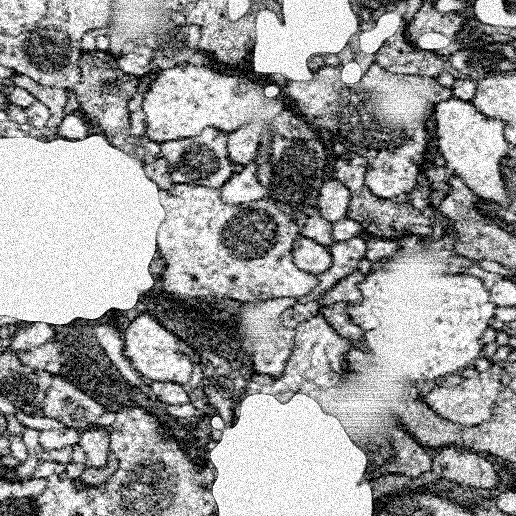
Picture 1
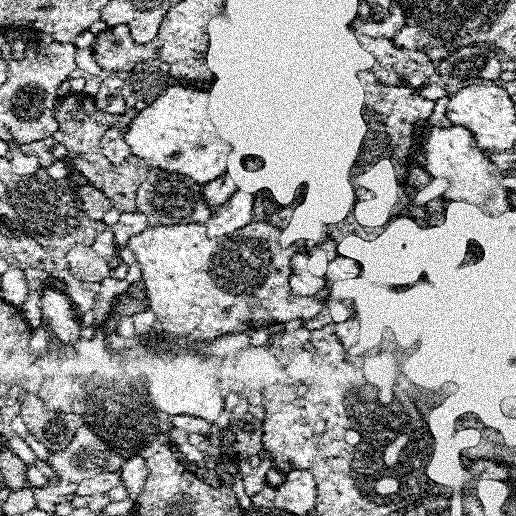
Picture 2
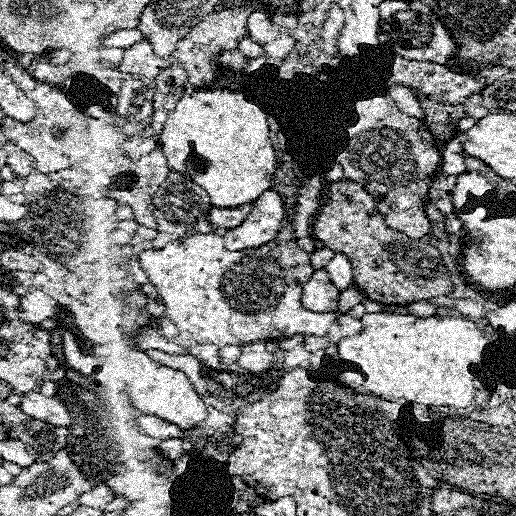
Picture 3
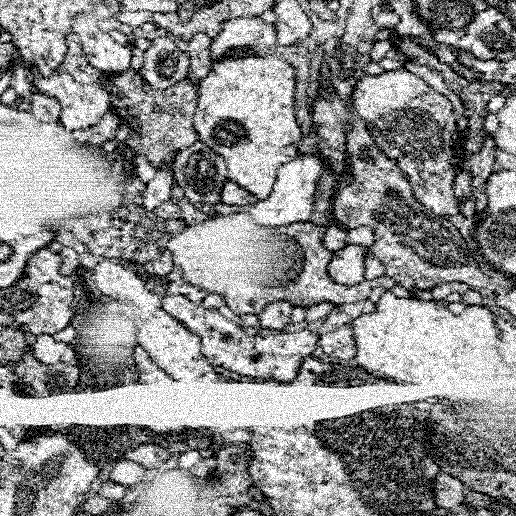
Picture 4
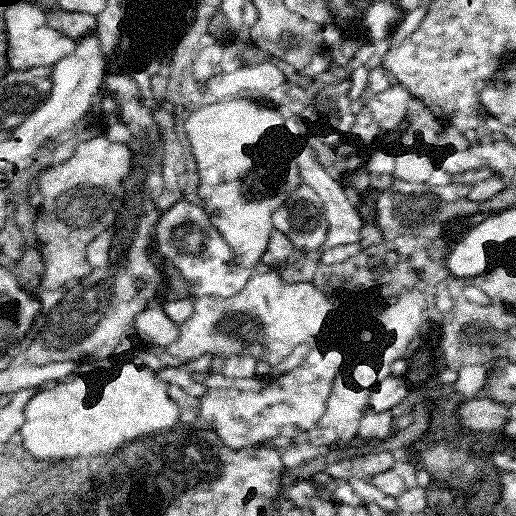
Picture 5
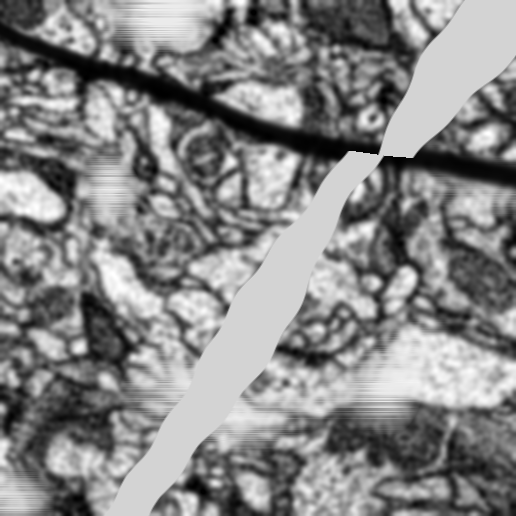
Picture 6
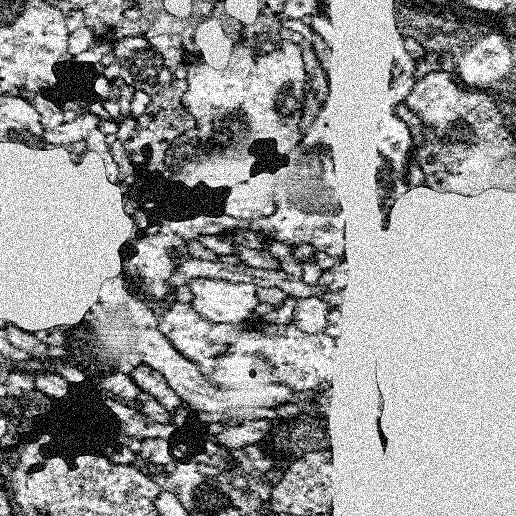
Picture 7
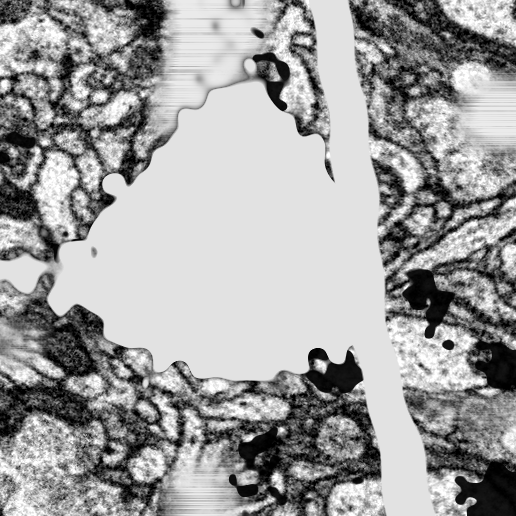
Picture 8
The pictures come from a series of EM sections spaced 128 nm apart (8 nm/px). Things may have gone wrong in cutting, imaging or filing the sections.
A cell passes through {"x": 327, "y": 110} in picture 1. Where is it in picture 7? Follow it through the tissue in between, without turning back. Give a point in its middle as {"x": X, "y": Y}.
{"x": 464, "y": 141}

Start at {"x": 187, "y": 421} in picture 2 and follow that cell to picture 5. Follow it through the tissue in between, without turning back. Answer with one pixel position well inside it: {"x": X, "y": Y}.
{"x": 376, "y": 427}

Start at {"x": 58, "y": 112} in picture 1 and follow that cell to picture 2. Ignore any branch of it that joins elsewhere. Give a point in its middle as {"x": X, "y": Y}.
{"x": 43, "y": 149}

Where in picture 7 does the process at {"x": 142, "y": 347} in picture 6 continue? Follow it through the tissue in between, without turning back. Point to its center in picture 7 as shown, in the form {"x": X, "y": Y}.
{"x": 150, "y": 380}

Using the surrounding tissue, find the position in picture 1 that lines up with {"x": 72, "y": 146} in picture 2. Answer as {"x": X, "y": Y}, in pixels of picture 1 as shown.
{"x": 93, "y": 101}

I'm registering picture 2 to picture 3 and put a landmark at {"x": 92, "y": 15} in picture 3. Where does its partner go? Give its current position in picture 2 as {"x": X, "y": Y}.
{"x": 66, "y": 9}

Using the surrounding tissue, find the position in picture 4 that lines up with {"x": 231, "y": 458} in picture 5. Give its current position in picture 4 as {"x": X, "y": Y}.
{"x": 295, "y": 431}

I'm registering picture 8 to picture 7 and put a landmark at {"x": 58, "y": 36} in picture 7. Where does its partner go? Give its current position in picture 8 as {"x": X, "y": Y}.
{"x": 63, "y": 35}

